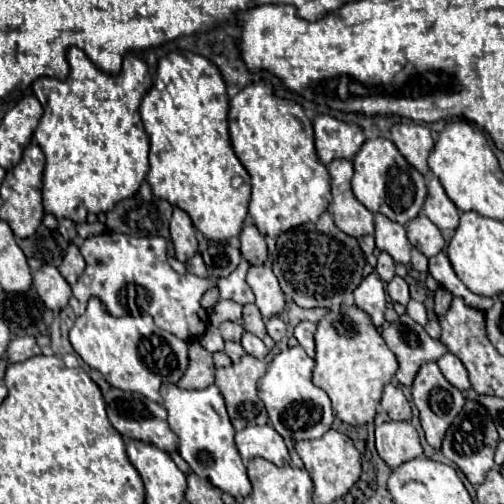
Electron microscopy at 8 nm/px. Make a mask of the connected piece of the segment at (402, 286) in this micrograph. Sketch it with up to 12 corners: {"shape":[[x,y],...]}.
{"shape":[[401,277],[387,283],[387,293],[395,303],[409,303],[409,287]]}

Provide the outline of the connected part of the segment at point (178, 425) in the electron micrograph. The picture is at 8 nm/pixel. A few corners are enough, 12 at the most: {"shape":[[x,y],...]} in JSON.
{"shape":[[163,385],[179,455],[217,489],[251,483],[219,389]]}

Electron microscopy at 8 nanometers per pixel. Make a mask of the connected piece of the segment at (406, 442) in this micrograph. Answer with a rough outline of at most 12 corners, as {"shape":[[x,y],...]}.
{"shape":[[409,421],[375,427],[375,446],[391,469],[423,455]]}

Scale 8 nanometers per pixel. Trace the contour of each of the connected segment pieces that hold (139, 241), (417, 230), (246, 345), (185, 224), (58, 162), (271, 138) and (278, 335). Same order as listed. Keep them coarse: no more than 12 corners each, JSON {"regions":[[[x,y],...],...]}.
{"regions":[[[163,237],[85,239],[73,285],[113,317],[149,313],[189,343],[215,279],[175,273]],[[425,215],[407,223],[407,239],[425,257],[445,247]],[[243,333],[241,345],[249,355],[263,359],[265,343],[253,333]],[[173,209],[175,257],[189,261],[198,251],[195,227],[183,209]],[[147,63],[39,77],[43,209],[85,223],[149,173]],[[251,83],[229,103],[249,215],[275,239],[331,203],[301,105]],[[279,317],[265,321],[267,335],[275,343],[283,339],[287,331]]]}

